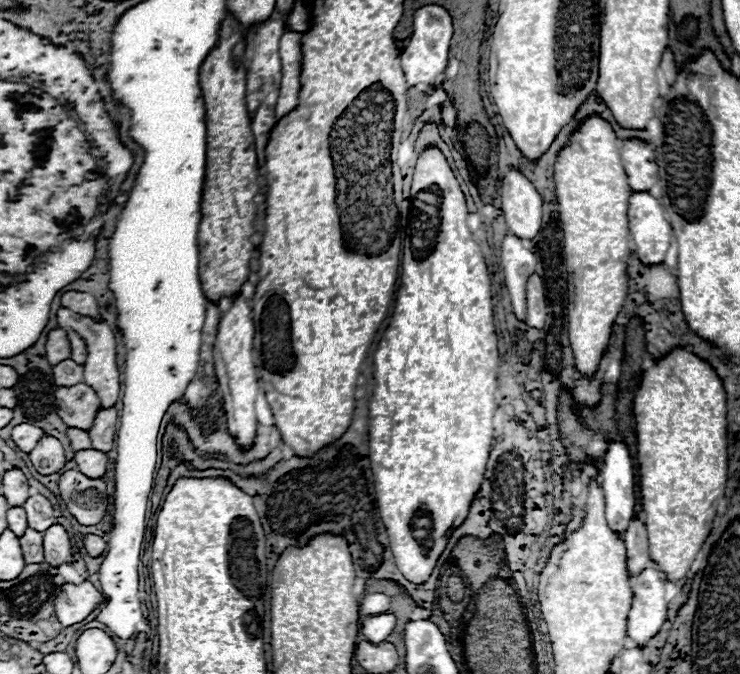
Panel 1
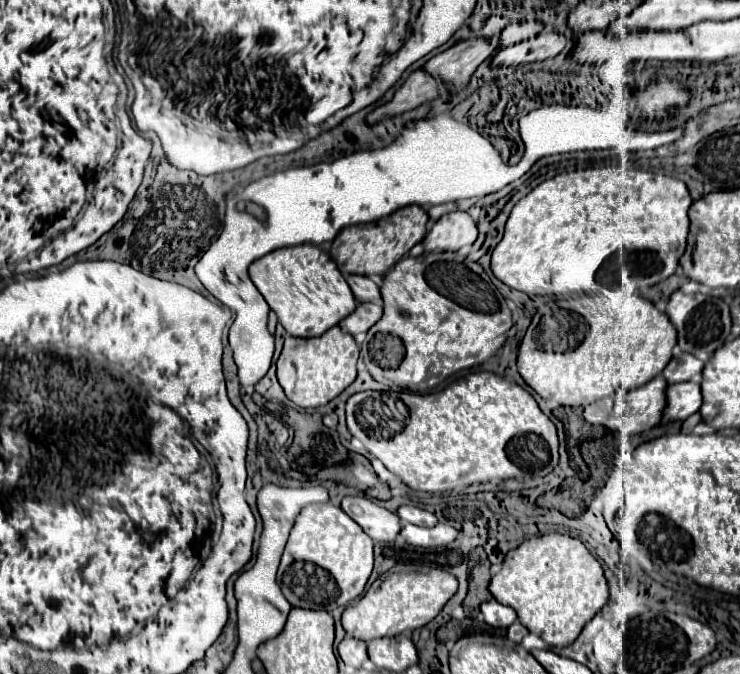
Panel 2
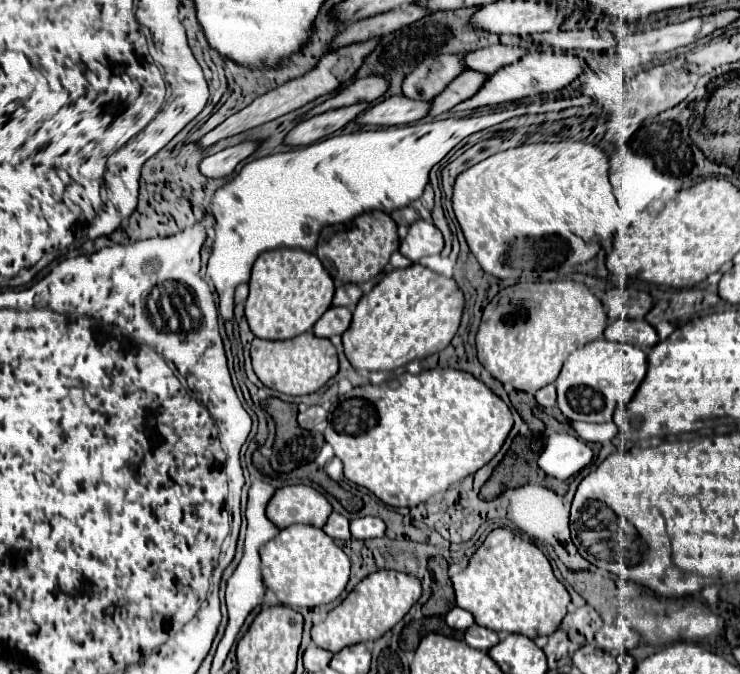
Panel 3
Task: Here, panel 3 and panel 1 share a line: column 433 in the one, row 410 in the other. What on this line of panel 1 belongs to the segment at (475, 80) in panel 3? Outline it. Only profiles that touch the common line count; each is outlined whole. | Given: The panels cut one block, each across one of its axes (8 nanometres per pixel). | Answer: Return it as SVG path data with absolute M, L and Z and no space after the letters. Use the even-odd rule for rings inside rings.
M102 408L98 412L98 418L94 420L94 426L88 432L92 442L94 442L94 450L108 454L114 448L116 422L118 422L118 410L116 408L108 408L108 410Z

